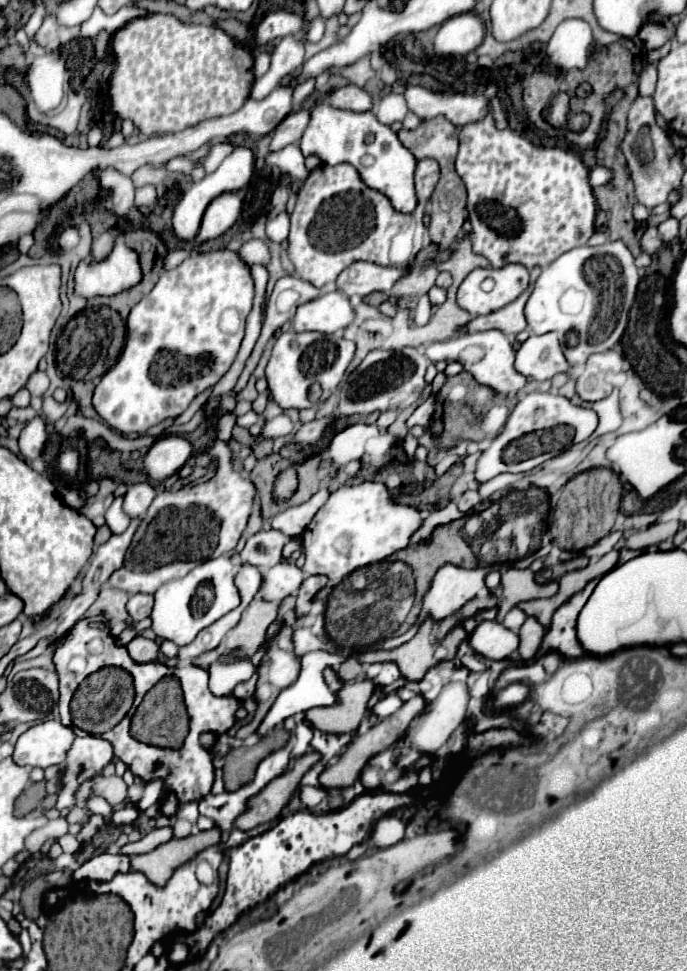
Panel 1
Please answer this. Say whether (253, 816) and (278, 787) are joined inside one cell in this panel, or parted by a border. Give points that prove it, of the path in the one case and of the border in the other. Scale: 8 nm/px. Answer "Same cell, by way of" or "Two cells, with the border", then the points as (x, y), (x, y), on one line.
Same cell, by way of (266, 816)

